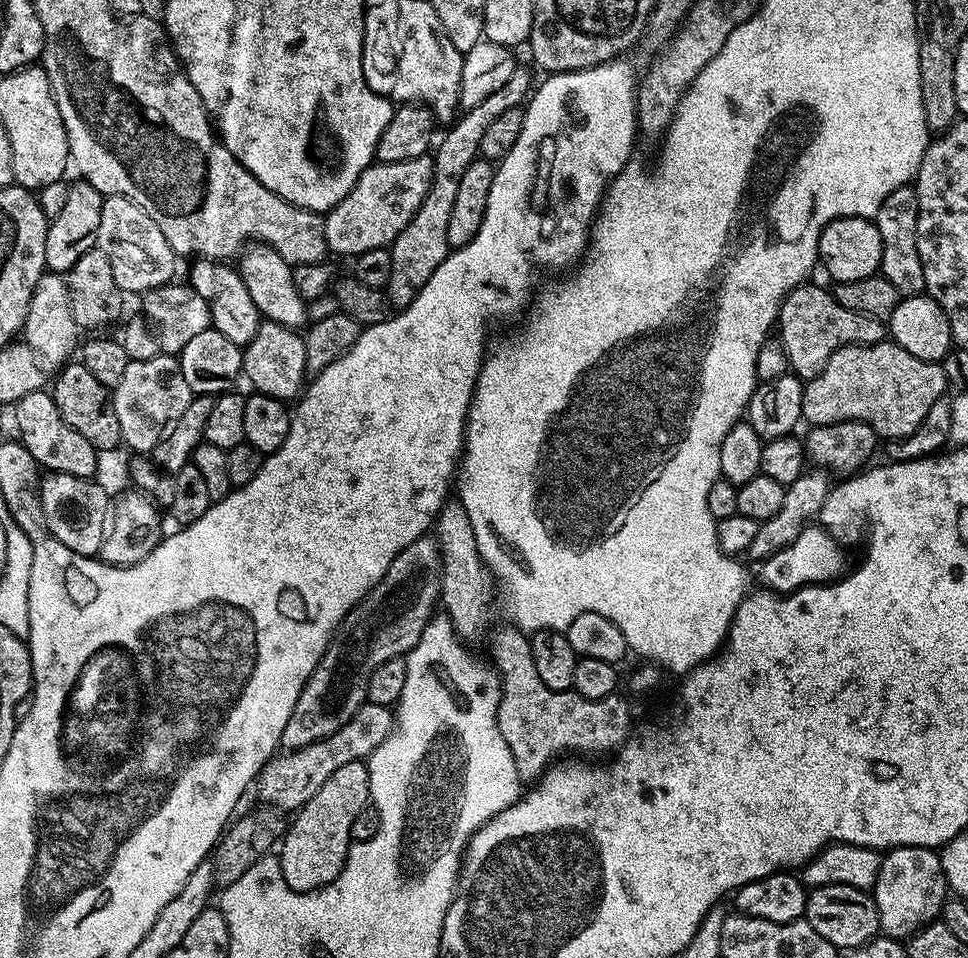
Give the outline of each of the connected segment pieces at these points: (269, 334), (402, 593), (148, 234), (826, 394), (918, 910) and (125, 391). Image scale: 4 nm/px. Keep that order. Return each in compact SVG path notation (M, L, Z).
M264 320L258 326L252 341L243 345L242 351L244 354L243 379L248 379L256 392L285 402L295 401L303 393L308 367L304 338L297 329L287 328L273 320Z
M428 534L406 546L406 550L390 562L390 570L386 570L379 582L350 609L314 674L310 674L294 706L294 714L290 714L290 722L286 722L286 730L282 730L280 743L285 749L305 748L333 736L366 703L370 674L390 658L407 657L437 611L441 571L440 549Z
M106 196L102 206L102 222L98 225L96 247L106 254L110 267L114 269L114 282L118 282L121 292L143 294L152 288L160 288L169 283L176 272L178 257L176 251L166 242L162 230L146 210L134 206L125 196Z
M883 340L876 344L848 345L831 355L830 361L823 367L822 374L805 383L801 419L811 427L858 420L875 430L877 437L897 440L912 434L917 429L918 422L926 418L930 406L945 399L947 392L944 391L949 391L949 388L943 363L919 360L893 340Z
M918 846L893 848L880 857L880 869L876 885L870 889L876 899L880 932L888 938L913 936L925 924L939 917L944 901L949 899L948 880L942 870L939 851Z
M161 354L145 360L129 360L122 382L111 389L114 414L118 414L120 439L129 444L136 454L148 454L165 435L176 419L189 406L194 394L182 378L179 359L172 354Z

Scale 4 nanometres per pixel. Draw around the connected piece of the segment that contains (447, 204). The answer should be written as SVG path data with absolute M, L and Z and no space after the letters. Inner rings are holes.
M517 66L510 79L498 89L490 98L485 98L479 106L467 109L451 125L452 128L444 137L439 137L435 145L432 157L432 185L422 198L422 206L410 218L406 230L398 234L396 241L390 245L392 254L392 277L386 289L386 295L393 305L404 306L408 301L430 282L430 274L438 270L438 266L448 257L449 247L446 238L446 226L450 226L450 210L454 210L454 197L458 195L458 182L462 182L462 174L480 156L480 143L482 134L486 134L486 126L506 114L506 110L519 108L529 99L534 88L534 79L524 66ZM464 116L464 117L463 117ZM440 144L440 145L439 145Z

